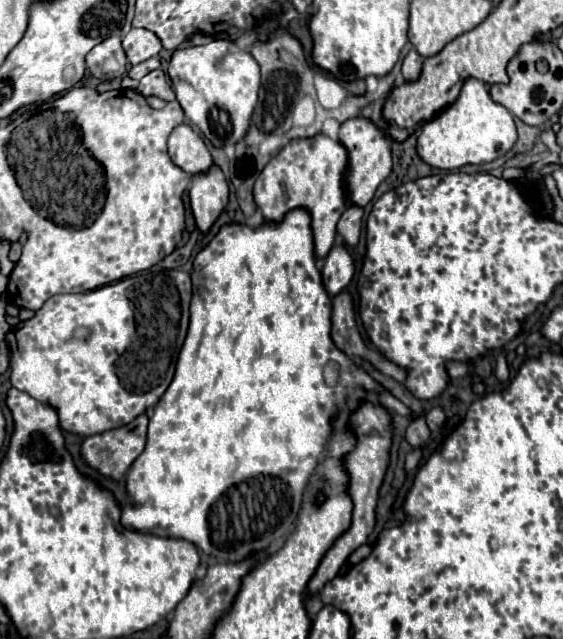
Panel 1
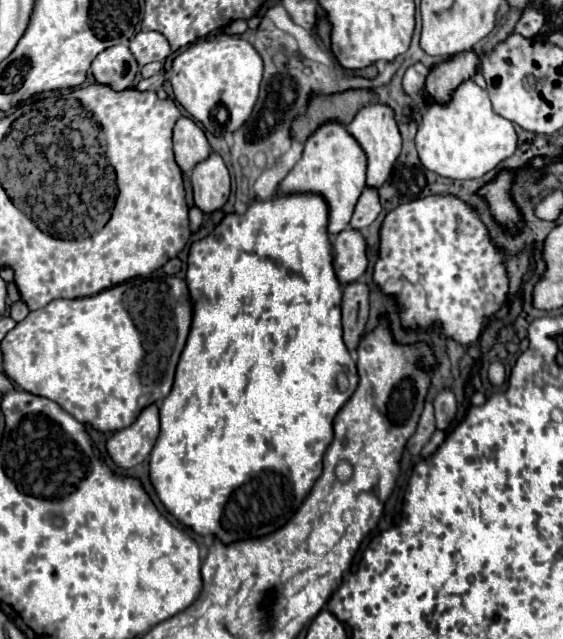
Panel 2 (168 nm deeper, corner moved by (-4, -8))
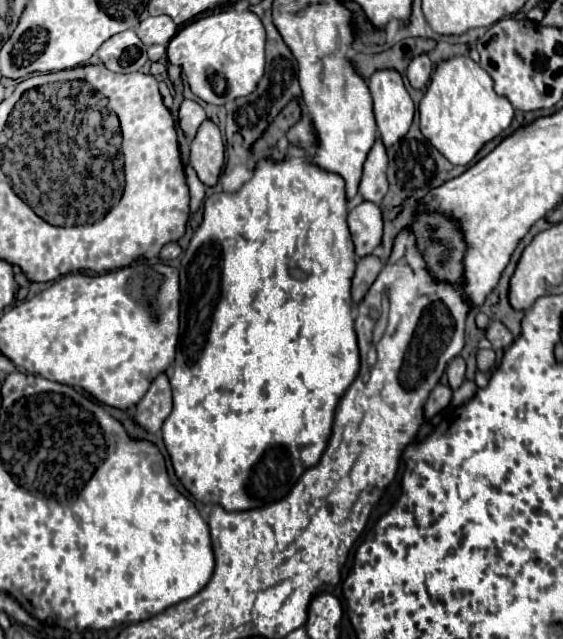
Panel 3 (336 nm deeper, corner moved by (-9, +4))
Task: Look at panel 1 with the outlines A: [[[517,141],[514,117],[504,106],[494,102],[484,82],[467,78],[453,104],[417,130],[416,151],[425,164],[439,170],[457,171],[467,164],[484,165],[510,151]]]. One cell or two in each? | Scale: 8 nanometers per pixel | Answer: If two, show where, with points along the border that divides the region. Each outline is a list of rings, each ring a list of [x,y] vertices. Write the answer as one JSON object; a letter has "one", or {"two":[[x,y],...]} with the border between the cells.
{"A":"one"}

